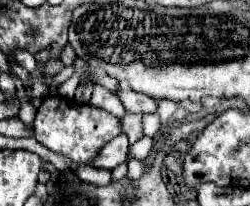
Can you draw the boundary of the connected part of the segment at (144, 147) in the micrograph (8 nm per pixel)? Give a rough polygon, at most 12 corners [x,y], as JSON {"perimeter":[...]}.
{"perimeter":[[143,137],[129,145],[129,157],[143,161],[153,147],[153,137]]}

